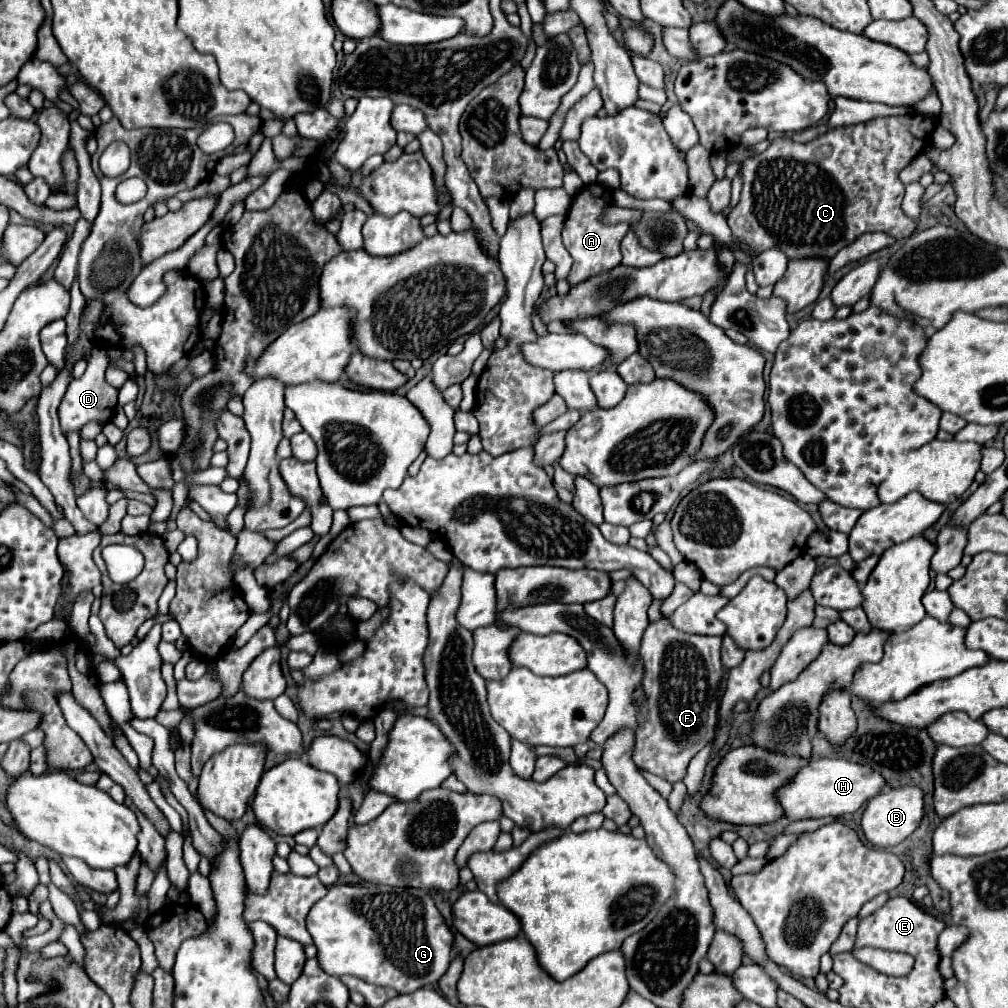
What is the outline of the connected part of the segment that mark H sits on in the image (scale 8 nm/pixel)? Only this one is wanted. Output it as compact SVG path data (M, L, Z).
M834 754L832 758L814 756L786 784L782 784L774 792L774 796L780 808L784 810L784 818L794 822L804 818L852 814L866 800L874 798L882 788L884 788L884 778L878 772L872 772L872 768L864 768L864 764L854 764Z

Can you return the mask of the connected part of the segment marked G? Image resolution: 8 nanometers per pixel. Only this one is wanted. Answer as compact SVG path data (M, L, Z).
M334 884L328 888L328 894L310 908L306 928L314 938L318 962L326 974L352 974L364 982L394 988L400 994L410 994L418 988L436 984L452 962L452 932L436 908L434 898L418 888Z

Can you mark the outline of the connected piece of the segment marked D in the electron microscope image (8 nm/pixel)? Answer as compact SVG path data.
M92 348L90 350L90 358L88 358L88 368L84 372L82 378L78 380L72 380L62 402L60 402L60 408L58 408L58 418L60 418L60 428L62 428L62 434L66 436L68 432L80 432L82 426L86 426L88 422L92 420L98 420L98 422L108 422L112 420L114 416L114 410L116 410L116 396L118 396L118 390L112 388L106 380L104 380L104 372L108 368L108 356L102 348Z

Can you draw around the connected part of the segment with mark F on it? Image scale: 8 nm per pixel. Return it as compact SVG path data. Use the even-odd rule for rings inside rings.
M668 616L650 622L640 644L644 662L644 690L648 700L642 708L640 728L632 760L638 768L648 770L668 782L678 782L686 774L688 762L712 738L716 716L716 690L722 674L720 662L722 636L696 636L678 630Z

